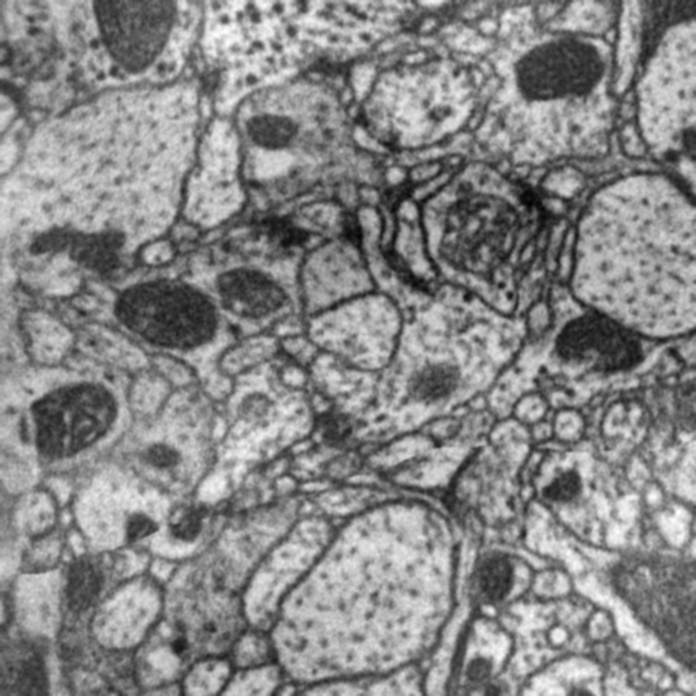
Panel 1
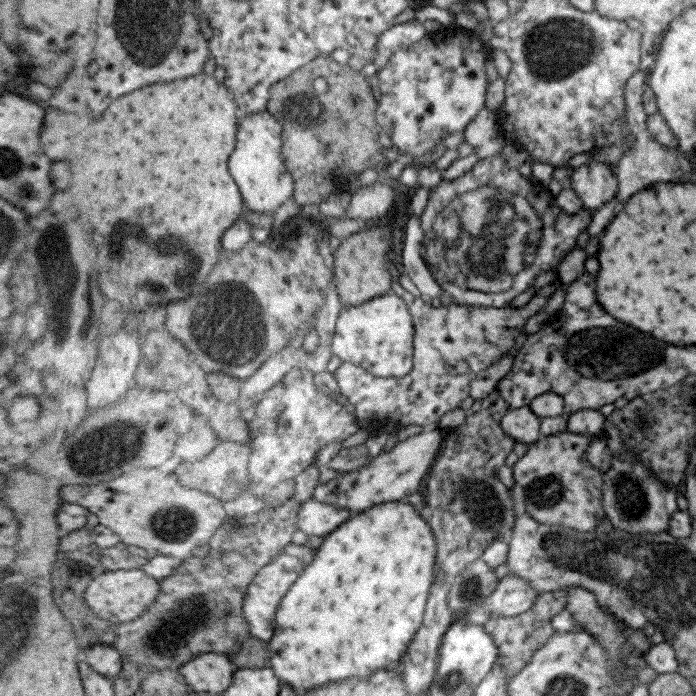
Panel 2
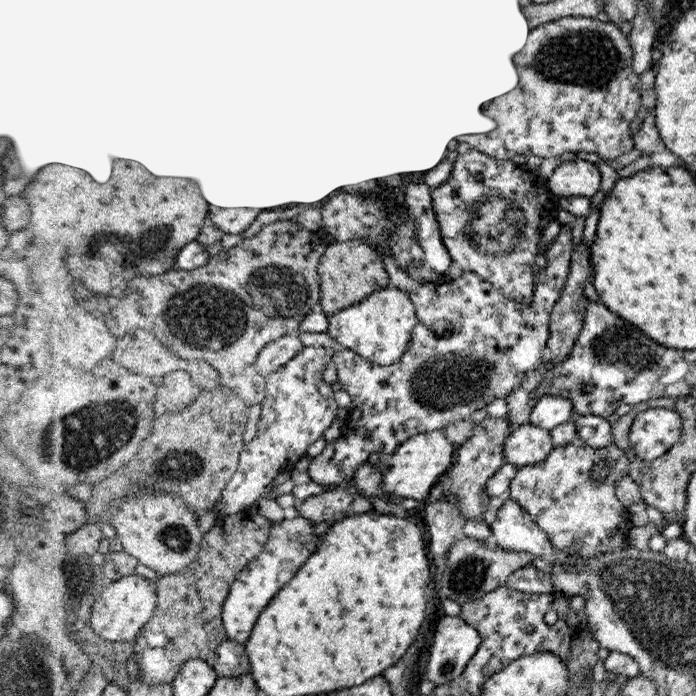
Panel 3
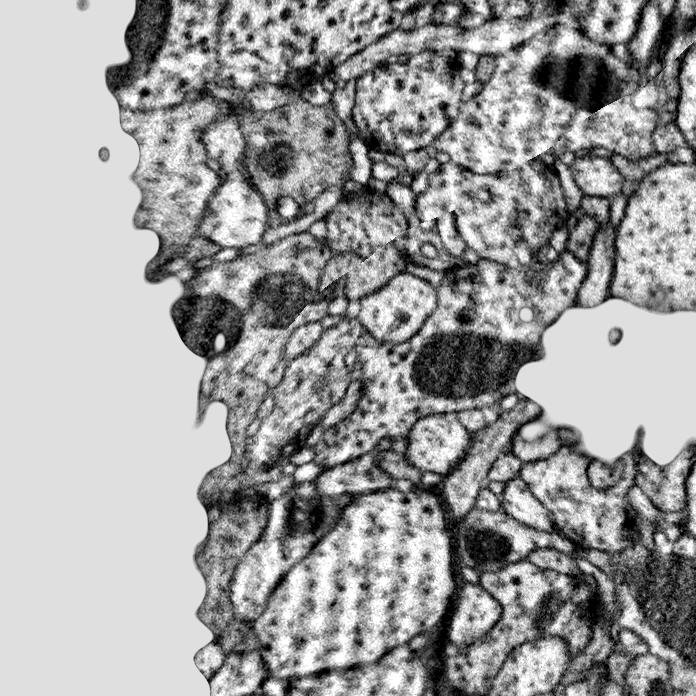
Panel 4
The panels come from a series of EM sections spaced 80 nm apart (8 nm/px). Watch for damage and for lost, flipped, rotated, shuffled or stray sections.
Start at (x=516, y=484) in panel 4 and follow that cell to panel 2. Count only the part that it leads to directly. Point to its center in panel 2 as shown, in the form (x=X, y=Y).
(x=678, y=587)

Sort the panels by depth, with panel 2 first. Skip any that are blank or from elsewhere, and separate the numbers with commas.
2, 1, 3, 4

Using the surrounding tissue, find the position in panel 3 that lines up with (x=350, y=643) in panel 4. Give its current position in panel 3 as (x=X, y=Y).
(x=325, y=674)

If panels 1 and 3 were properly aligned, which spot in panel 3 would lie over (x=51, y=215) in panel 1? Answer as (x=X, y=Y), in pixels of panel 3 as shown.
(x=94, y=217)

